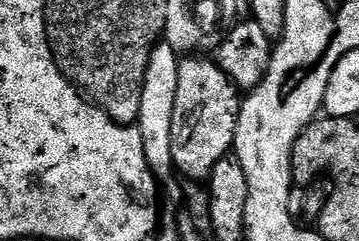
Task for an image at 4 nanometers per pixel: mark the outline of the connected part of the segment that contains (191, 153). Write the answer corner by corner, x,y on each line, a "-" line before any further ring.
188,56
178,68
178,97
174,100
174,124
170,128
172,137
172,165
185,175
185,179
203,183
211,178
214,166
233,149
236,140
236,125
240,115
241,95
228,74
211,57

